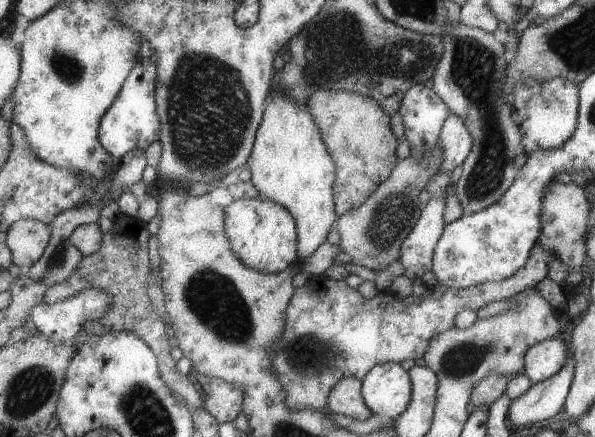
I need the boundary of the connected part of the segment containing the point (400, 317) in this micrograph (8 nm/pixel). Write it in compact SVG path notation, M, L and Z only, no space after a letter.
M537 242L527 262L514 275L499 283L480 283L462 290L444 288L444 285L437 284L422 295L413 296L410 293L400 300L386 291L377 291L372 298L366 299L357 290L348 287L343 279L335 281L324 274L312 275L303 286L294 288L295 292L287 304L281 335L271 344L271 370L285 392L285 403L292 410L325 410L328 396L340 379L354 377L362 382L362 376L375 364L412 363L417 358L422 358L427 352L429 341L439 332L454 326L454 318L458 312L463 309L476 312L488 303L508 299L526 287L534 287L546 276L547 266L554 257L556 256L553 253Z

